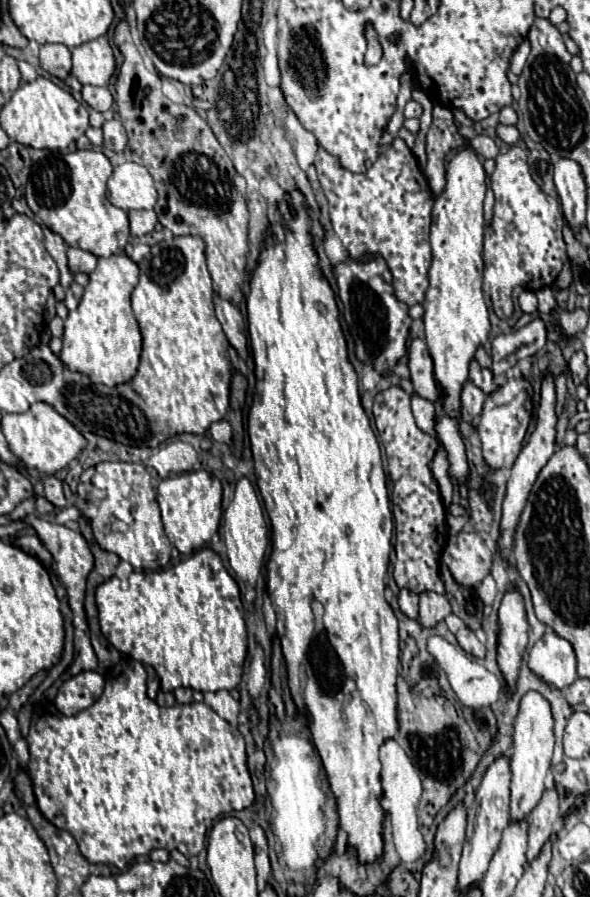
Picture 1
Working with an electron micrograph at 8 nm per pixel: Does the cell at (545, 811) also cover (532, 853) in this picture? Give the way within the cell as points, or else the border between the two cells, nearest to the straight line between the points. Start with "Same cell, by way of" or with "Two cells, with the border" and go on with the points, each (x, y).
Same cell, by way of (546, 832)

